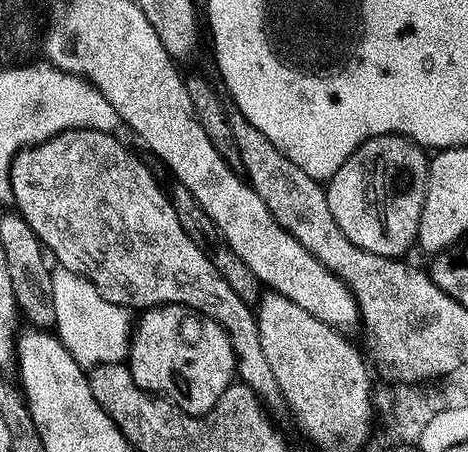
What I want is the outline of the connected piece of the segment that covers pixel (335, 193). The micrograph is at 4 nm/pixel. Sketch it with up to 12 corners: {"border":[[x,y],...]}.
{"border":[[407,135],[366,140],[326,183],[339,234],[416,243],[429,162]]}

